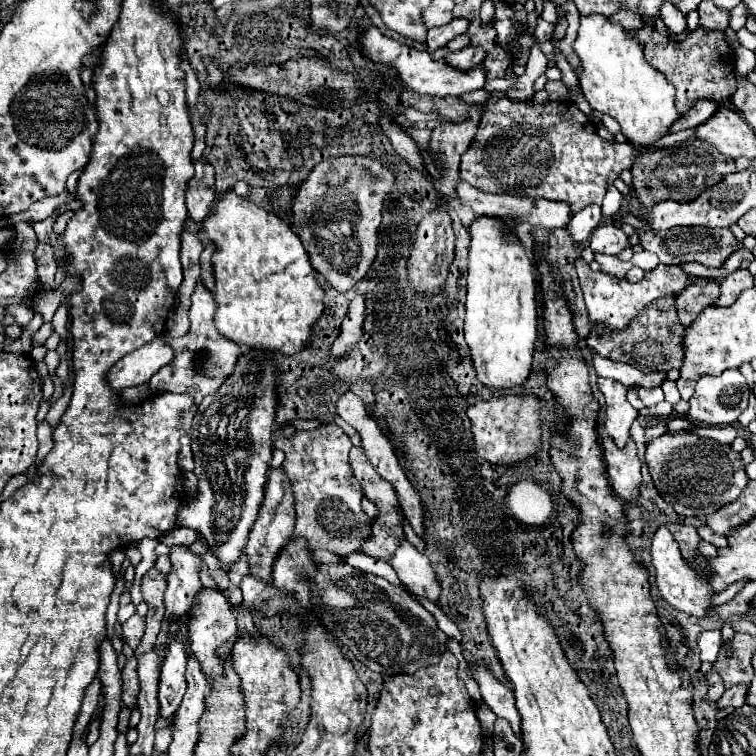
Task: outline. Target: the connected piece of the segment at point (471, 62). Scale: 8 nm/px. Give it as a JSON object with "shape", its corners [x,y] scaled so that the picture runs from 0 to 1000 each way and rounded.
{"shape":[[[618,61],[612,66],[604,66],[604,69],[597,69],[586,77],[594,87],[604,90],[604,93],[626,93],[628,87],[634,87],[639,82],[639,66],[634,63],[626,63],[626,61]]]}

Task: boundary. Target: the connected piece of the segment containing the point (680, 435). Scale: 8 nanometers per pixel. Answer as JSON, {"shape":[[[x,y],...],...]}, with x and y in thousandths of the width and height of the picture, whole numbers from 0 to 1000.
{"shape":[[[882,571],[861,582],[853,608],[874,659],[903,683],[943,680],[954,669],[970,664],[991,638],[980,603],[970,598],[964,587],[935,585],[911,571]]]}

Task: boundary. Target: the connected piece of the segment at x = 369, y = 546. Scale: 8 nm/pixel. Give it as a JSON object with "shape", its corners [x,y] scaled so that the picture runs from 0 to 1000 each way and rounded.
{"shape":[[[467,590],[464,593],[464,601],[462,601],[462,614],[467,619],[467,627],[472,632],[472,638],[478,640],[478,648],[483,653],[483,659],[488,659],[501,680],[499,685],[493,688],[491,693],[491,706],[488,712],[483,712],[483,717],[478,720],[478,730],[491,735],[491,738],[499,738],[499,741],[507,741],[507,743],[517,743],[517,738],[522,735],[522,728],[528,725],[528,720],[536,714],[536,704],[533,704],[533,675],[530,675],[530,667],[525,661],[525,651],[522,646],[517,643],[517,638],[507,635],[491,616],[491,611],[485,611],[485,603],[483,603],[483,595],[478,590]]]}

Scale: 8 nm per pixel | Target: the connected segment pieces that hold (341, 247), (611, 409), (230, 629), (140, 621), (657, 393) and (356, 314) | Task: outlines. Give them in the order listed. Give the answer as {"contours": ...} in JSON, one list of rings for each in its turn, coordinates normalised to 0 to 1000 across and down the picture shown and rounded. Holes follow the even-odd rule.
{"contours":[[[[448,206],[419,217],[393,249],[385,272],[388,307],[401,320],[414,354],[446,386],[462,386],[488,360],[499,339],[507,267],[525,243],[525,230],[501,212],[488,206]],[[480,222],[488,222],[507,238],[488,238]]],[[[792,500],[792,516],[800,524],[800,571],[824,593],[832,579],[832,563],[845,548],[829,532],[829,513],[824,508]]],[[[266,778],[263,791],[258,791],[258,802],[253,804],[253,817],[258,817],[258,823],[253,823],[253,833],[250,833],[253,860],[255,860],[258,870],[263,873],[266,886],[274,894],[274,899],[282,902],[282,897],[295,892],[295,881],[298,881],[298,873],[287,865],[287,860],[295,852],[300,852],[303,844],[308,844],[313,839],[313,828],[311,828],[308,812],[306,812],[306,802],[295,791],[295,786],[290,786],[287,780]]],[[[176,812],[165,825],[163,825],[163,841],[165,841],[165,849],[179,860],[187,849],[187,841],[189,841],[189,833],[192,833],[192,817],[184,815],[184,812]]],[[[843,513],[843,521],[845,521],[848,532],[853,534],[853,540],[861,540],[861,537],[877,532],[877,516],[874,516],[874,513],[861,513],[861,516],[856,516],[856,513]]],[[[470,392],[462,399],[456,423],[451,429],[451,439],[443,447],[443,452],[435,458],[435,474],[448,476],[462,468],[462,463],[478,450],[480,442],[480,426],[483,426],[483,392]]]]}

